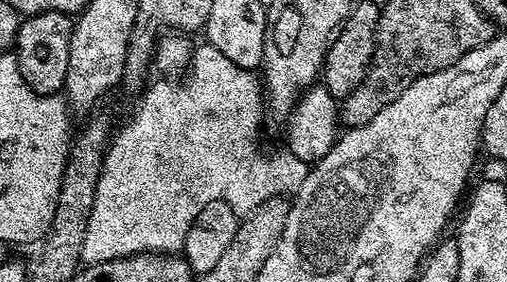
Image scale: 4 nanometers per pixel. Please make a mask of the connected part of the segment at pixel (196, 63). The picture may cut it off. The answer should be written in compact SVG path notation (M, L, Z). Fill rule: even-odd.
M203 41L200 42L201 45L197 47L197 50L192 54L191 56L191 65L190 68L185 76L185 78L182 81L159 81L159 84L156 85L156 87L148 86L146 88L147 96L144 97L143 100L139 103L139 108L136 109L135 112L131 115L131 120L128 121L127 124L124 125L123 128L118 128L117 134L114 136L114 138L111 139L108 149L107 149L107 157L103 161L103 172L99 174L99 184L97 185L97 193L95 194L95 200L93 201L93 205L91 206L91 216L89 217L89 225L87 226L87 232L85 233L85 241L83 242L83 257L82 262L84 264L90 265L93 263L105 263L107 261L113 261L114 259L124 259L125 257L129 257L130 255L146 255L148 253L179 253L183 250L183 242L185 241L185 237L189 233L189 229L193 225L193 221L197 217L197 213L201 213L201 209L205 209L205 205L209 205L209 201L217 201L220 199L221 201L225 201L225 205L229 205L231 208L234 209L235 214L242 217L244 215L248 215L250 211L253 209L257 209L257 205L261 205L266 201L266 199L273 199L276 198L280 194L279 191L283 187L283 183L281 180L279 180L279 175L277 172L274 171L271 167L266 167L265 164L262 163L261 160L259 160L259 147L255 142L259 139L259 122L263 119L263 107L265 111L265 95L264 92L261 90L261 83L258 78L250 79L250 74L243 73L231 73L235 75L231 75L228 77L228 79L219 79L219 70L222 69L222 67L226 68L228 66L227 58L225 57L225 53L217 53L212 48L211 44Z

